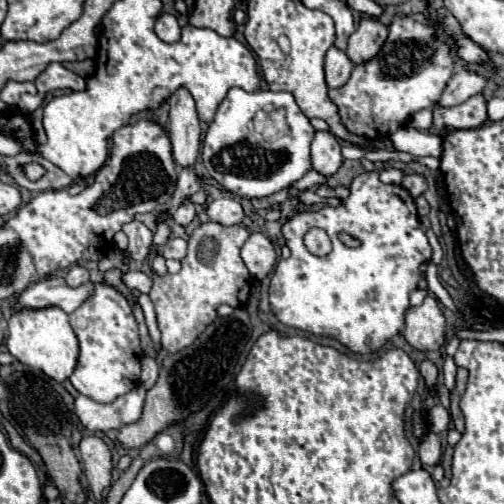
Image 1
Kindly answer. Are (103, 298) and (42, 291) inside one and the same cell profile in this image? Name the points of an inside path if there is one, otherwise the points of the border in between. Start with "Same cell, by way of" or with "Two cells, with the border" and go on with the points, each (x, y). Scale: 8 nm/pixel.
Two cells, with the border (69, 315), (93, 296), (95, 285)

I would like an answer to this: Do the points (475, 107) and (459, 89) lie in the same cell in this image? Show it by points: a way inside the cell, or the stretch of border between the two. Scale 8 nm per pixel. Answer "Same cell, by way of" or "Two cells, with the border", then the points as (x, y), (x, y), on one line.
Two cells, with the border (438, 105), (442, 107), (457, 106), (457, 104), (462, 104), (473, 96), (485, 94)

